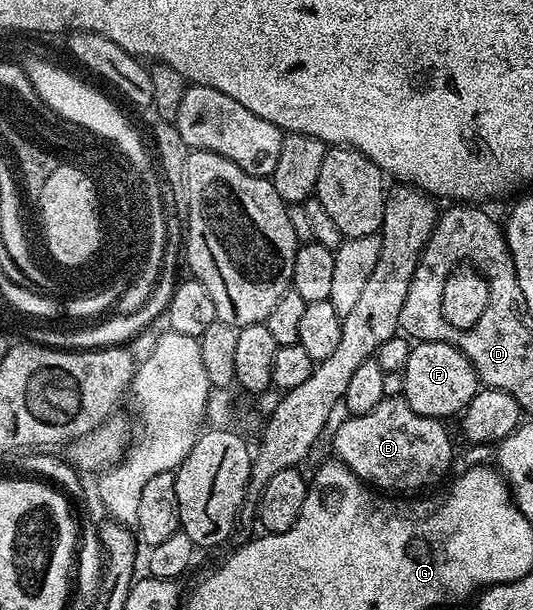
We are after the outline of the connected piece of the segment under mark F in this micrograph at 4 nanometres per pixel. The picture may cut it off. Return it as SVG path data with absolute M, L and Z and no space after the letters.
M416 342L402 371L404 401L422 416L441 420L459 415L476 395L478 379L470 360L458 348L445 342Z

